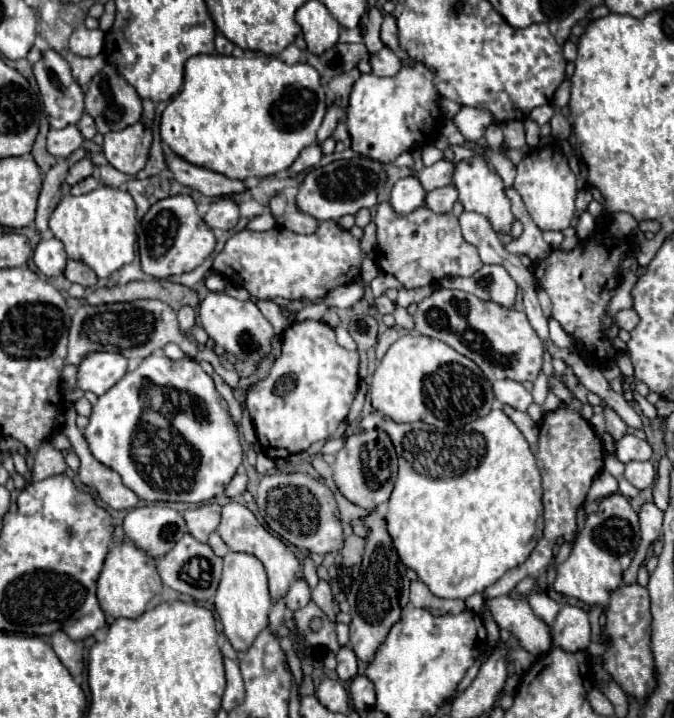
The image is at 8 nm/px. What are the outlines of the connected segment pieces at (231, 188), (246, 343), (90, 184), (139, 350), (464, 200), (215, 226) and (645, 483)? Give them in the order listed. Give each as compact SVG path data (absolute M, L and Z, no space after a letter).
M167 156L167 166L177 182L199 190L205 196L231 196L241 194L249 186L243 180L231 180L219 172L211 172L201 166L193 166L179 156Z
M211 292L201 304L199 304L199 320L209 338L225 348L227 354L233 356L233 366L239 378L247 378L257 372L259 362L269 356L271 352L271 338L273 338L273 326L263 318L261 310L255 306L255 302L239 302L227 294Z
M89 176L89 178L85 178L85 180L81 180L79 184L75 184L69 192L73 194L73 196L81 196L81 194L87 194L87 192L91 192L91 190L95 190L99 186L99 180L97 178L93 178L93 176Z
M135 300L135 302L101 304L101 306L83 304L73 314L73 322L69 328L67 362L77 366L87 354L93 354L93 352L117 352L117 354L123 354L125 358L143 360L155 350L161 350L169 342L175 342L177 346L181 346L181 350L189 358L199 360L197 346L179 332L177 312L161 300Z
M473 156L473 158L467 158L463 162L459 162L455 166L455 174L453 174L453 182L451 182L457 192L459 192L459 202L463 204L465 210L469 212L477 212L477 214L483 214L491 220L495 232L509 232L511 230L511 222L515 220L513 212L511 212L511 202L505 194L505 186L503 186L503 180L499 178L499 174L495 174L487 160L483 156Z
M219 198L217 202L211 204L203 220L211 230L231 230L237 226L239 208L231 198Z
M629 462L625 466L625 474L627 482L631 486L635 486L637 490L645 490L653 484L655 480L655 468L651 462Z

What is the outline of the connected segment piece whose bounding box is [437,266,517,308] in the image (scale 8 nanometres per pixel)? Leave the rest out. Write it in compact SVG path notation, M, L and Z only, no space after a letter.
M483 266L469 278L443 278L439 288L457 288L463 292L469 292L485 302L495 302L503 308L515 306L517 296L517 284L515 280L503 270L503 266Z

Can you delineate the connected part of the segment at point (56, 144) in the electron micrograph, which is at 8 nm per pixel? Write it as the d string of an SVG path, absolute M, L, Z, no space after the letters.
M65 126L61 130L49 130L47 134L47 152L55 158L67 158L71 152L81 148L83 136L77 126Z

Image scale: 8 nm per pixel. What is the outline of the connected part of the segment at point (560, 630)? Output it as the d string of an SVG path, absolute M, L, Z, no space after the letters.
M563 606L553 622L553 640L567 652L585 650L591 644L587 612L577 606Z

